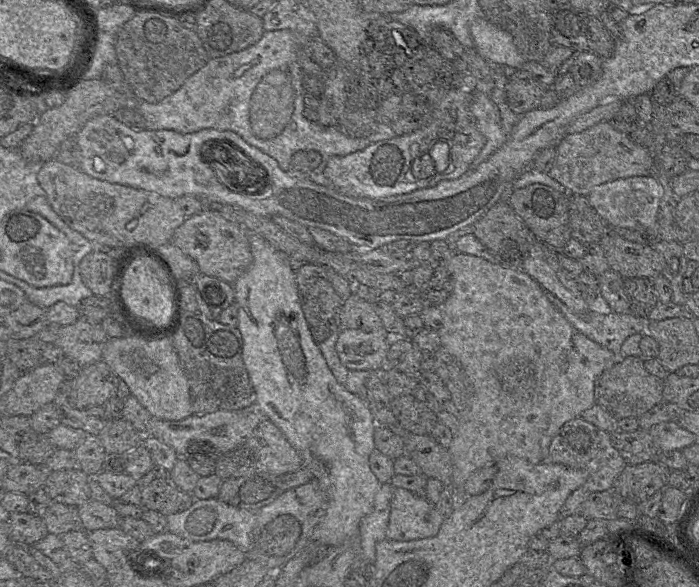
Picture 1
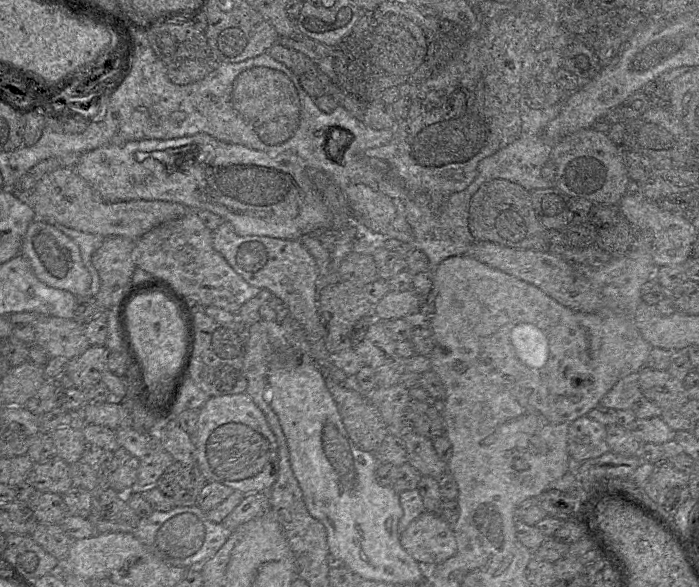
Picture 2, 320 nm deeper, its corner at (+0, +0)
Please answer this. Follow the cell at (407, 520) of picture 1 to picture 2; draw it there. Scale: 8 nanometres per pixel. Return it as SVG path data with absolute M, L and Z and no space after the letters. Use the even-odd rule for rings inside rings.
M423 513L414 520L400 542L410 556L426 569L445 562L457 552L452 526L439 515Z

